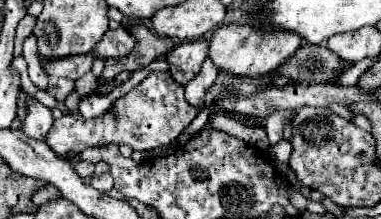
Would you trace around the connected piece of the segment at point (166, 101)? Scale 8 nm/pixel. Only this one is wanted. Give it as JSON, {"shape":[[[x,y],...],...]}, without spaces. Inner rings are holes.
{"shape":[[[151,71],[143,83],[131,89],[125,97],[113,101],[113,107],[95,119],[85,119],[79,113],[79,101],[81,97],[76,91],[68,95],[65,105],[69,113],[61,119],[55,119],[51,135],[45,139],[45,143],[63,159],[75,159],[81,151],[89,147],[103,147],[107,143],[129,145],[135,151],[151,151],[177,139],[177,135],[197,117],[195,109],[185,101],[183,87],[175,83],[169,73],[157,71]]]}

